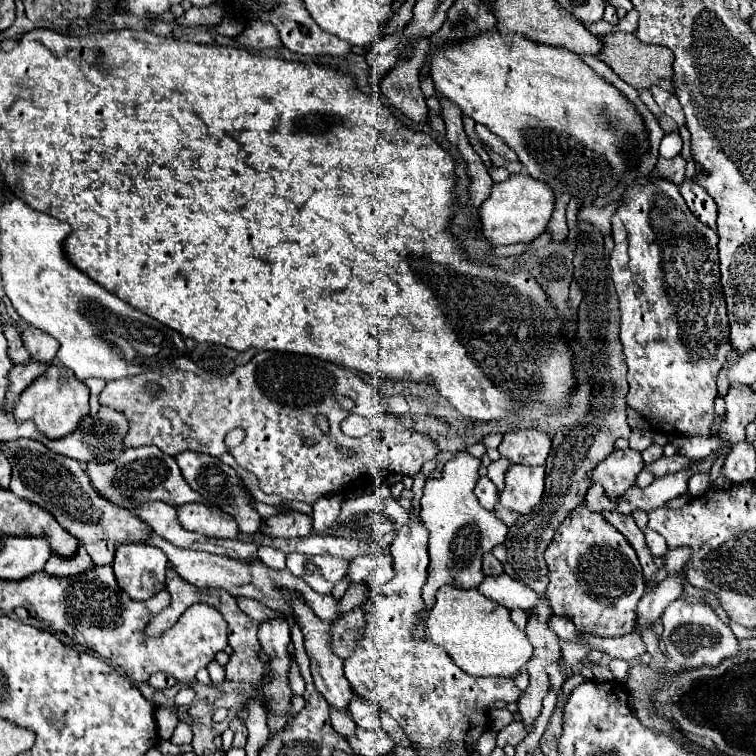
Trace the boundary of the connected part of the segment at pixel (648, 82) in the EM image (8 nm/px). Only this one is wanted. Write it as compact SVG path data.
M612 32L608 36L602 36L604 48L600 54L600 60L604 60L626 84L634 86L636 90L650 90L652 86L660 86L668 92L674 92L672 86L672 52L662 46L648 46L640 42L634 34L624 32Z

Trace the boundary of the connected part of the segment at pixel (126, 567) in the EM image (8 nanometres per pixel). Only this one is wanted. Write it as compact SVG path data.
M122 544L116 548L112 568L120 590L142 602L164 588L168 558L154 546Z

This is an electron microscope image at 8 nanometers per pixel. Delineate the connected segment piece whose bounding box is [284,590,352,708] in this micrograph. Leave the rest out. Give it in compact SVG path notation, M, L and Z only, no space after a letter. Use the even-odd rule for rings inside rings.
M284 590L284 592L286 592L286 602L290 604L290 608L294 612L294 620L304 634L304 648L306 648L306 654L310 658L310 670L312 670L312 676L314 676L316 690L328 700L330 706L346 708L350 704L350 698L352 698L352 688L350 688L350 682L344 676L344 670L342 670L344 660L332 652L332 634L330 634L332 622L318 618L300 594L290 592L290 590Z

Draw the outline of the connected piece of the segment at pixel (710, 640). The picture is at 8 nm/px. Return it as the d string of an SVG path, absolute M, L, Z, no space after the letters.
M684 596L674 600L664 610L662 626L664 626L664 634L662 634L664 648L666 648L668 656L682 670L698 670L700 666L718 666L722 660L740 654L738 638L734 636L730 626L726 626L716 616L716 612L712 608L708 608L706 604L688 602L688 600L684 600Z

